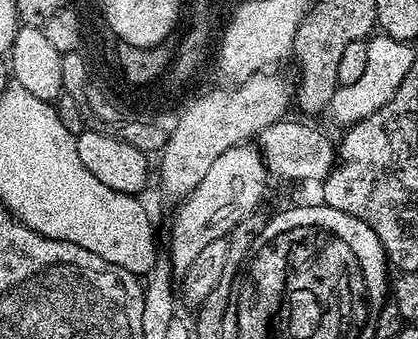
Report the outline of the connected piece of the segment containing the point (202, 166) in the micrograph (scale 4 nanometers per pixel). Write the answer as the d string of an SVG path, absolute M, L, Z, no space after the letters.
M274 74L269 79L252 80L246 83L239 92L230 92L229 95L218 92L218 95L201 95L203 101L200 105L189 107L186 111L186 119L182 120L182 126L177 131L166 137L166 145L162 147L160 159L162 159L162 188L174 199L174 202L181 201L204 179L212 162L226 150L238 145L245 145L253 141L258 133L263 132L268 126L272 126L277 120L283 119L286 112L292 108L292 88L286 85L286 80L280 74Z

